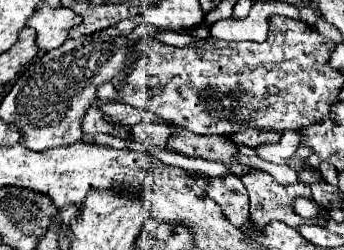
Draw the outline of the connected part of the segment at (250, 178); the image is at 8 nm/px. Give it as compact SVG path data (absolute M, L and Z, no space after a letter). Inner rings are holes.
M251 170L251 172L243 174L241 180L243 180L243 184L245 184L247 192L249 192L249 200L251 200L251 222L253 222L253 226L257 226L257 230L263 230L269 222L275 222L275 220L283 220L285 224L289 224L293 228L299 228L303 224L316 224L316 222L318 225L324 224L321 216L315 218L315 222L313 222L313 220L305 220L305 218L297 216L293 212L293 202L297 198L309 198L309 200L313 200L313 194L311 194L311 188L309 186L305 186L301 182L295 182L295 184L289 184L289 186L281 186L265 170Z

